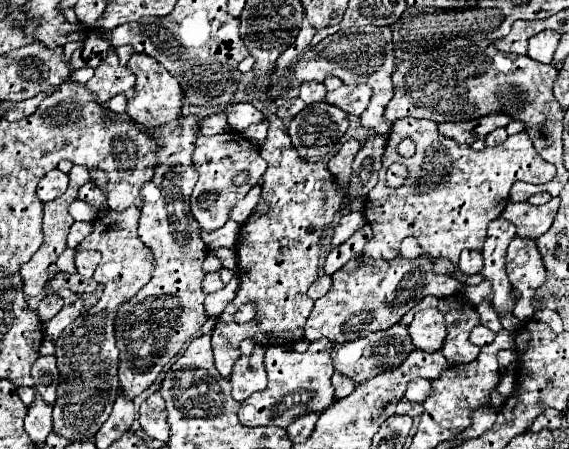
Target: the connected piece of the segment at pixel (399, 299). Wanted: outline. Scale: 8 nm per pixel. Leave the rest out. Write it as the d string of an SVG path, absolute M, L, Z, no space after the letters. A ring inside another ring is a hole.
M360 256L354 258L350 262L346 262L346 266L342 266L342 270L332 274L332 286L328 290L326 296L318 298L314 302L314 310L304 326L304 336L314 342L320 338L328 338L330 342L350 342L350 340L358 340L364 338L368 332L378 332L378 330L388 330L390 326L394 326L396 322L400 322L400 318L412 310L424 296L432 294L438 298L444 296L452 296L462 288L462 282L458 282L454 276L438 276L432 272L432 260L428 256L416 258L416 260L406 260L402 256L394 258L394 260L374 260L368 256Z

